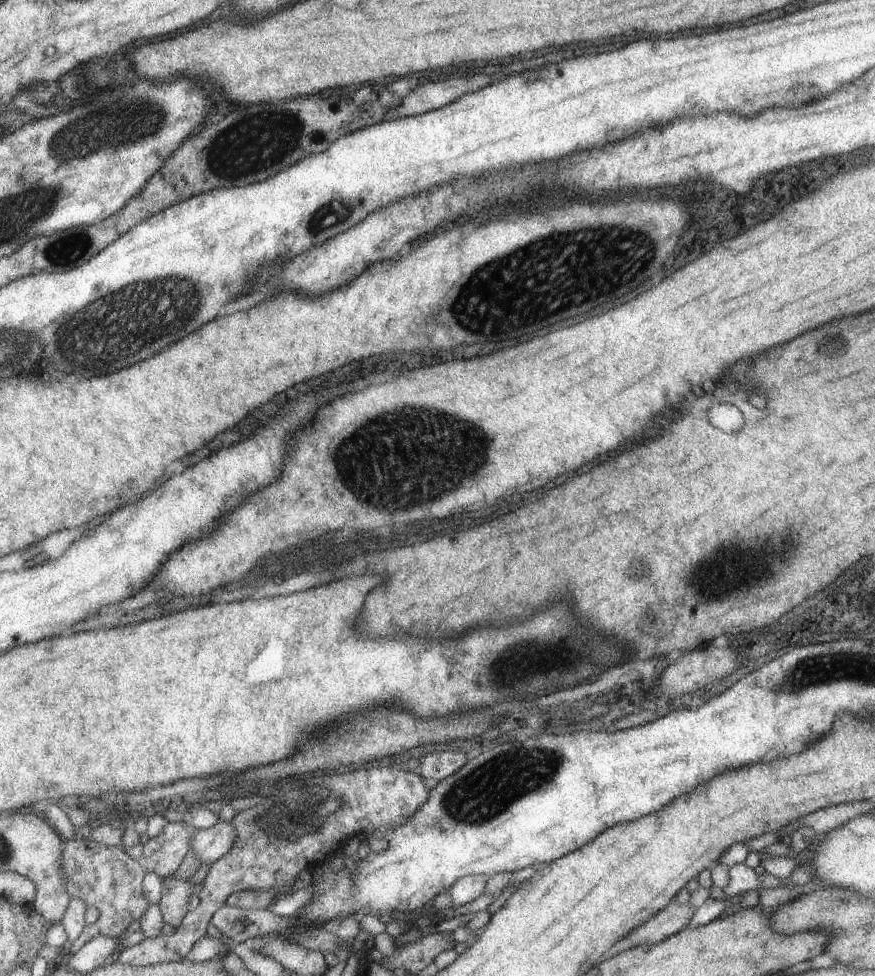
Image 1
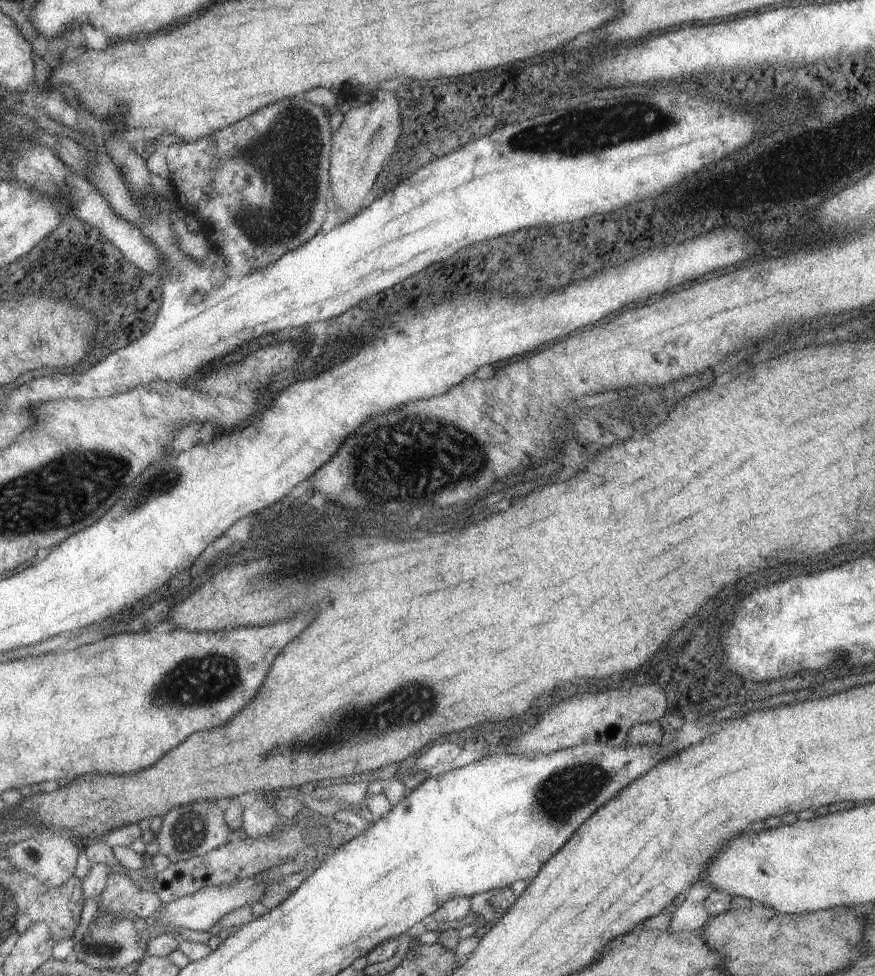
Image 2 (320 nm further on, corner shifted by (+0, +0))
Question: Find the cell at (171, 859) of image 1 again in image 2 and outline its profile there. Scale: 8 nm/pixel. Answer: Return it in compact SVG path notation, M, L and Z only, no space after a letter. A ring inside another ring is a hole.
M210 800L195 801L171 808L169 814L162 818L159 832L156 835L158 852L165 855L171 863L201 856L224 845L232 838L230 828L224 821L224 812L217 807L216 801Z

